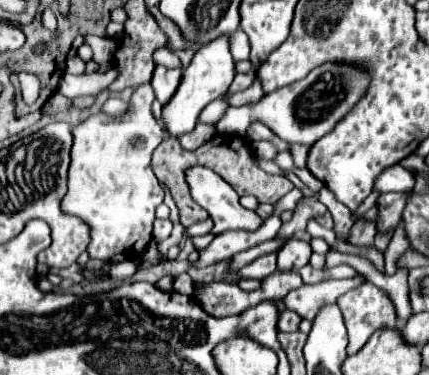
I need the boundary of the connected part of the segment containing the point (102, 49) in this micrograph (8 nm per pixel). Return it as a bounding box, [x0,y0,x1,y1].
[84,34,116,73]

